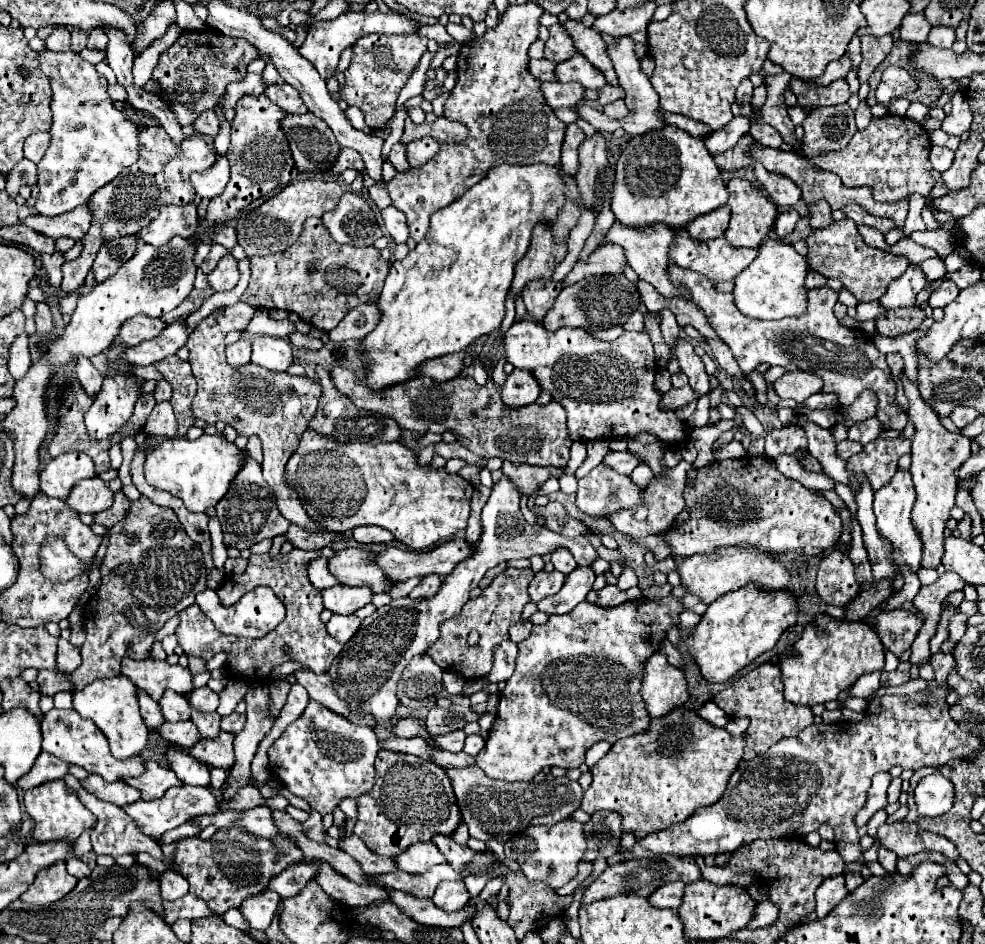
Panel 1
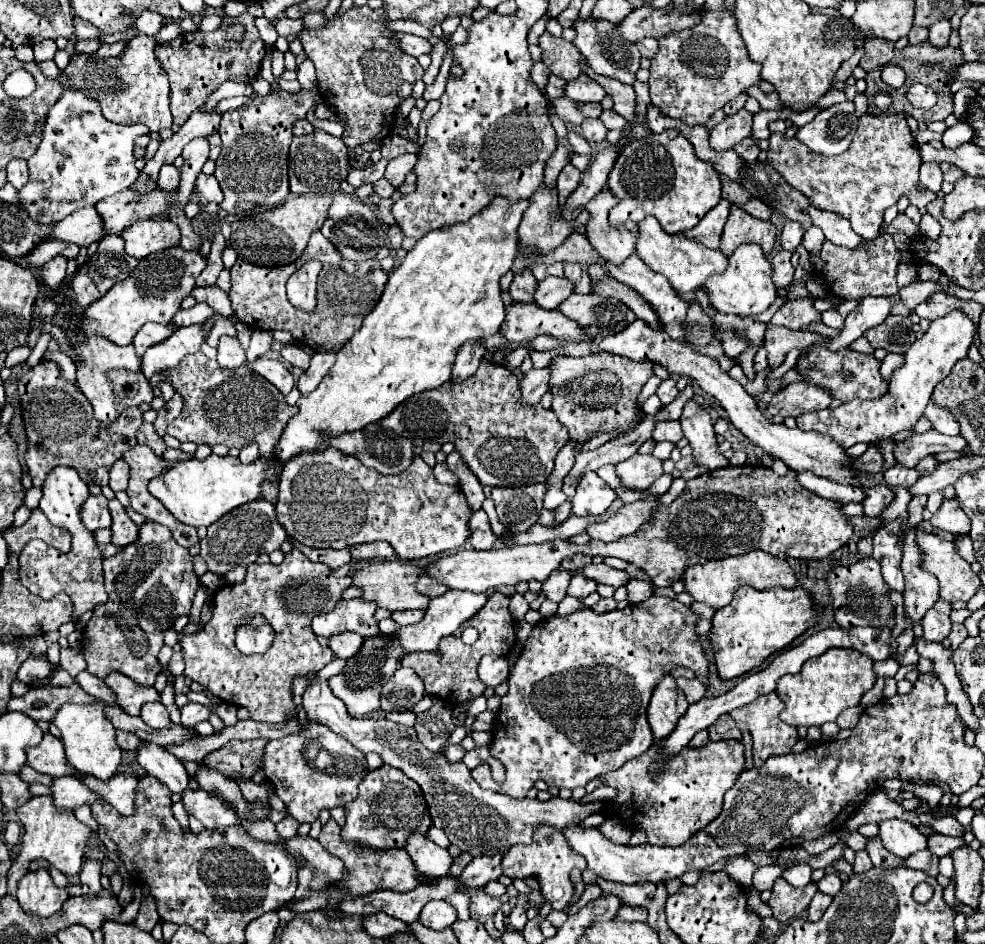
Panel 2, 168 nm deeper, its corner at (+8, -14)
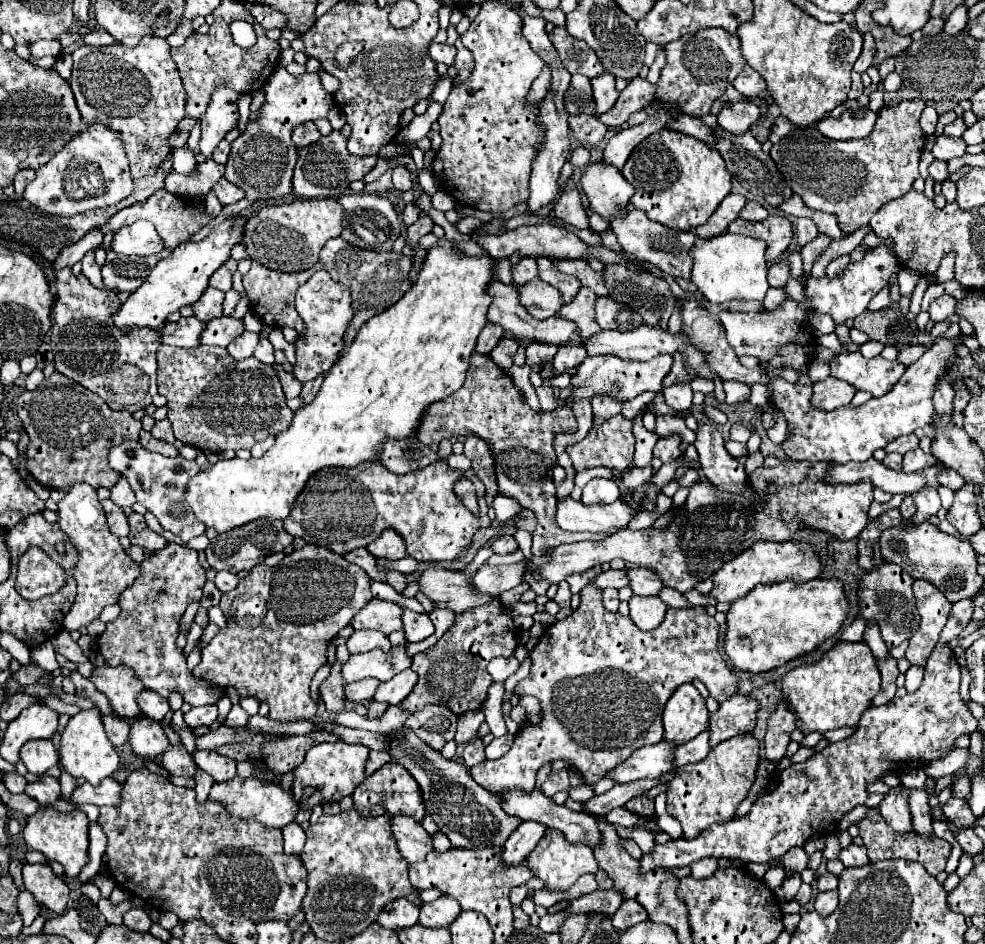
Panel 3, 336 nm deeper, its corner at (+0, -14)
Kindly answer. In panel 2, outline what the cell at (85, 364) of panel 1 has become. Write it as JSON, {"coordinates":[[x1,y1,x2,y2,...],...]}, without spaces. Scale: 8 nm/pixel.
{"coordinates":[[54,352,54,354,48,354,48,358,50,360,54,360,60,368,62,368,62,374,64,374,64,378,68,380,68,382,76,382,76,366,74,366,74,362,66,356,66,354,62,354,62,352]]}

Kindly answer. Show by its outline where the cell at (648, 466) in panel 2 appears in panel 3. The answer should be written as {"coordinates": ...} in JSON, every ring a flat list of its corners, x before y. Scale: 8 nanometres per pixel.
{"coordinates":[[670,436,670,438,660,438,656,442,656,450,654,450,654,456,658,460,662,460,664,464,666,462,672,462,680,456,680,438,678,436]]}

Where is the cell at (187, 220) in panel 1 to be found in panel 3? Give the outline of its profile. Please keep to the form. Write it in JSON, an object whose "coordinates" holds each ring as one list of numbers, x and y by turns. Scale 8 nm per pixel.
{"coordinates":[[134,222,114,234,112,250,118,254,136,254,136,256,152,256,164,250,164,240,158,236,156,228,150,222]]}

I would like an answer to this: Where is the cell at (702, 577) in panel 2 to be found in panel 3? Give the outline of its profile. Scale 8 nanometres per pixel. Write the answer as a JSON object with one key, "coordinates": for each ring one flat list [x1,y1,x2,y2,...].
{"coordinates":[[756,542,752,548,744,550,740,556,726,562,716,574,712,574,714,588,710,590,710,596,716,598,718,602,730,602,732,604,734,600,746,596,756,584,778,584,778,582,784,582,784,580,804,584,808,580,818,578,820,572,822,572,820,558,814,552,814,548,808,546,808,544]]}

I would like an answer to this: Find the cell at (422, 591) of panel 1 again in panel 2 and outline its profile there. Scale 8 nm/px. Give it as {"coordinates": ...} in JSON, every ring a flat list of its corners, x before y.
{"coordinates":[[402,610,402,612,392,612,392,620,398,626,410,626,416,624,424,618,424,610]]}

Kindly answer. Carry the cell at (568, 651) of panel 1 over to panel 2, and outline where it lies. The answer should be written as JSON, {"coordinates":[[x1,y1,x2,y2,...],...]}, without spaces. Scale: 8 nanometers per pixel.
{"coordinates":[[652,596,640,604,604,614,582,608,564,618,542,618,528,636,526,646,510,672,510,692,502,698,502,708,494,720,490,748,492,756,502,762,506,780,498,784,492,778,490,766,480,764,472,770,476,784,510,798,526,798,526,792,538,778,548,786,574,790,644,754,654,744,646,708,660,676,670,674,676,666,684,666,690,668,702,684,708,682,708,658,696,632,698,620,700,616,694,614,690,606,664,596]]}

